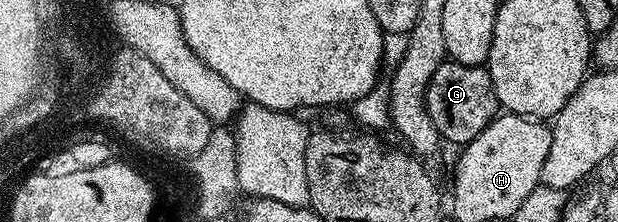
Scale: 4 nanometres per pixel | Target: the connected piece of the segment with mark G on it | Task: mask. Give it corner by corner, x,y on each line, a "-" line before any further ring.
445,61
441,67
434,69
434,77
430,77
428,88
424,90
424,105
441,140
445,144
457,145
474,141
474,137
478,137
478,133
482,133
486,125
496,120
501,110
498,97
494,93
494,81
490,81
487,66
471,67
451,61

